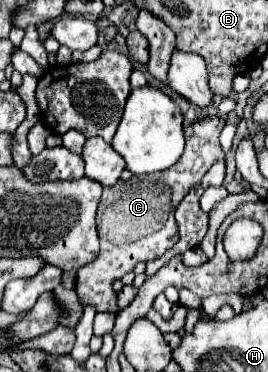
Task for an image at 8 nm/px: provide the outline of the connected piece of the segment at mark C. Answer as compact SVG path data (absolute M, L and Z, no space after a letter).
M201 116L197 118L193 124L189 124L185 128L185 152L183 156L169 168L157 174L145 174L145 176L131 176L129 180L119 180L113 186L105 186L103 190L103 198L97 210L97 230L99 230L99 240L101 240L101 252L99 256L91 262L85 264L79 272L77 272L77 280L75 280L75 290L79 296L79 302L83 306L93 306L97 312L117 312L117 304L111 302L111 298L115 296L115 292L111 290L113 280L125 276L127 272L133 272L137 262L147 262L153 258L163 256L169 248L175 246L177 242L177 224L175 224L175 208L179 206L179 202L185 198L185 194L201 182L201 178L205 176L205 172L215 164L225 159L224 152L219 142L219 136L223 126L226 125L223 118L219 116Z

